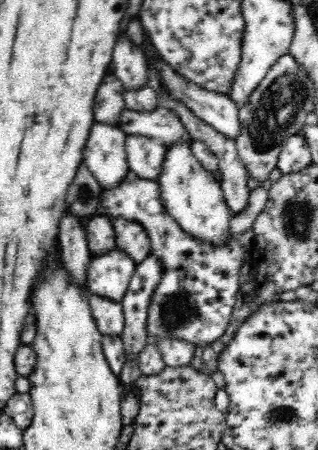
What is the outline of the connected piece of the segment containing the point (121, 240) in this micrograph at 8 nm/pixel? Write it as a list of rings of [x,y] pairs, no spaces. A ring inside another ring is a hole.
[[[112,218],[118,251],[127,255],[136,265],[141,265],[150,255],[149,237],[146,230],[133,221]]]

